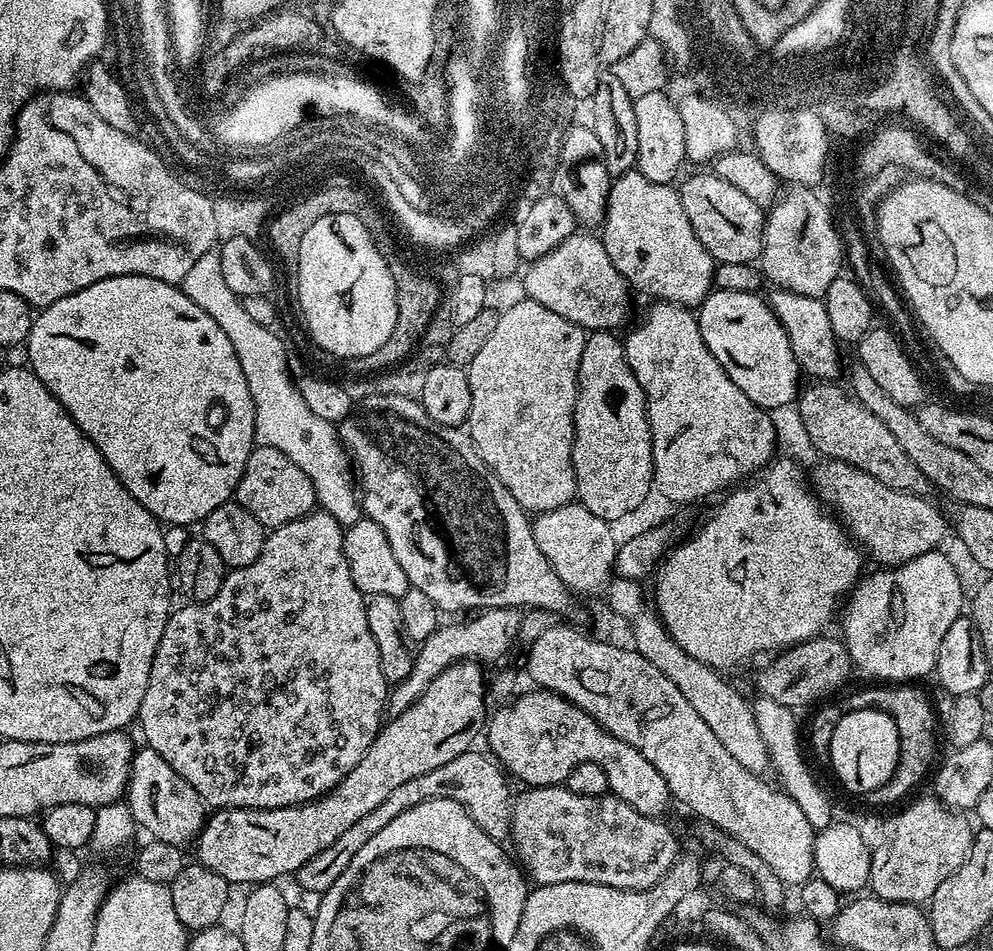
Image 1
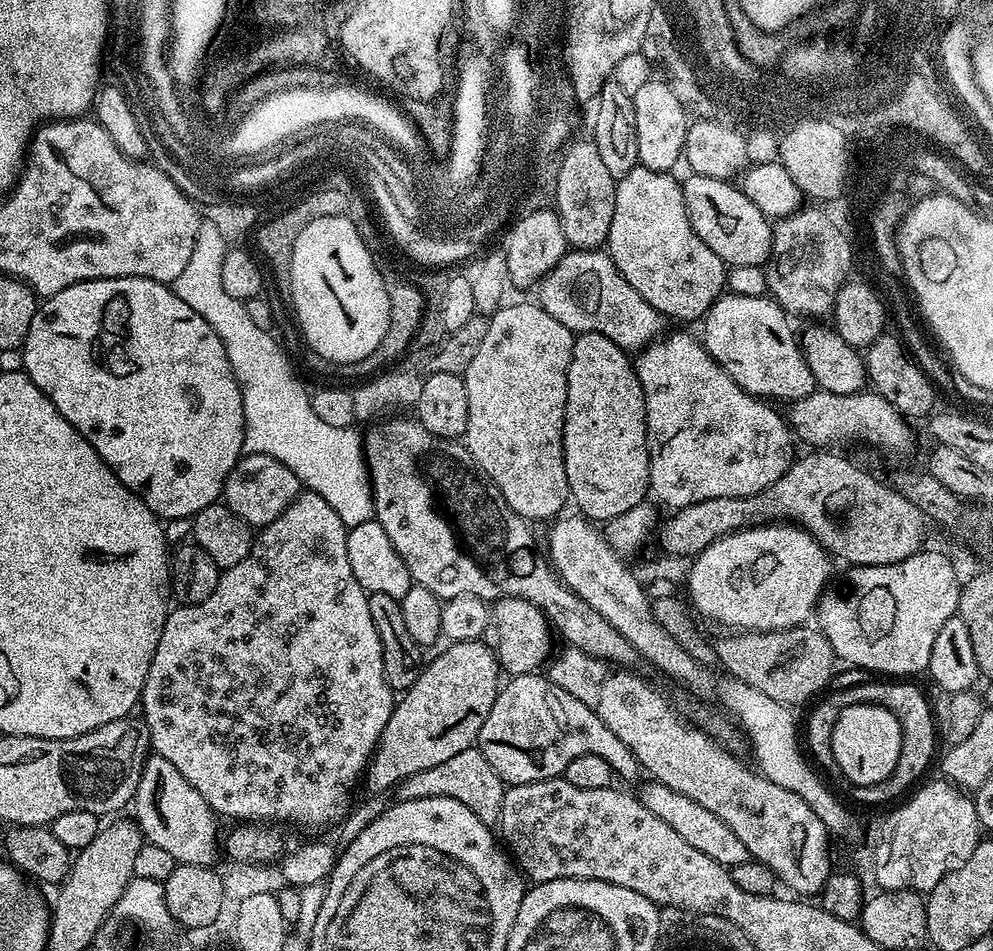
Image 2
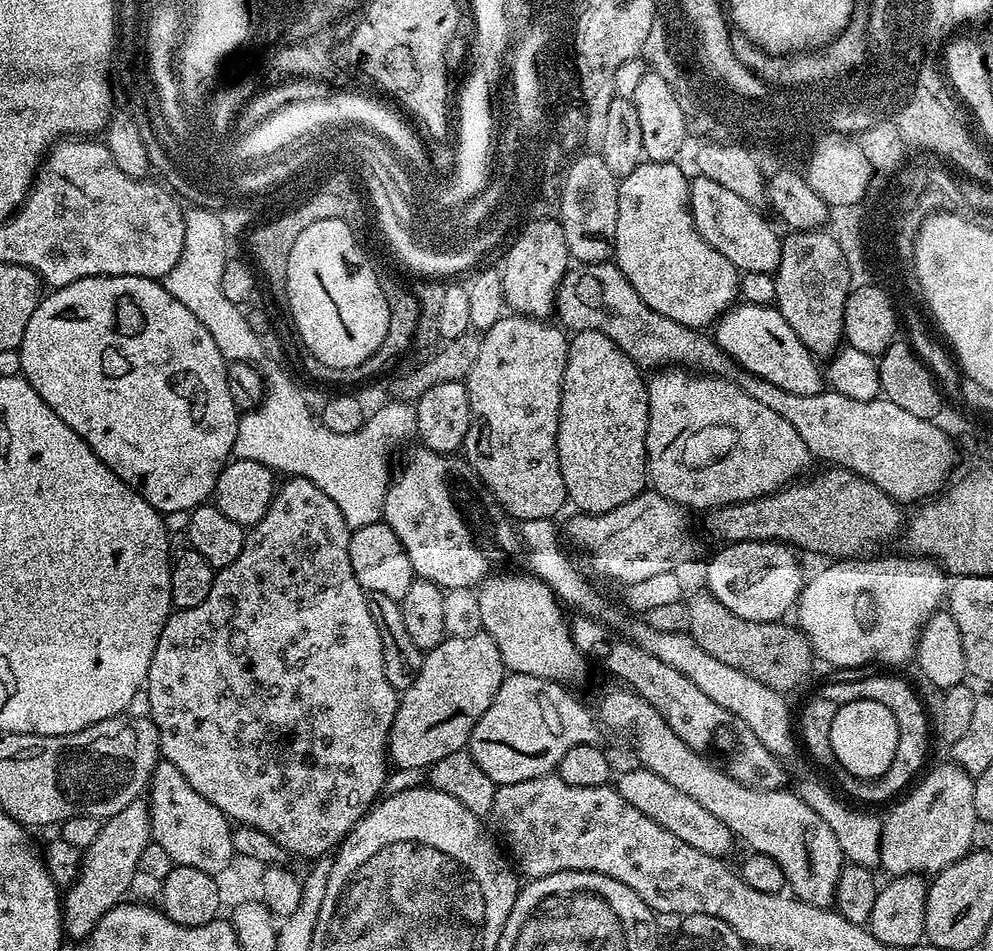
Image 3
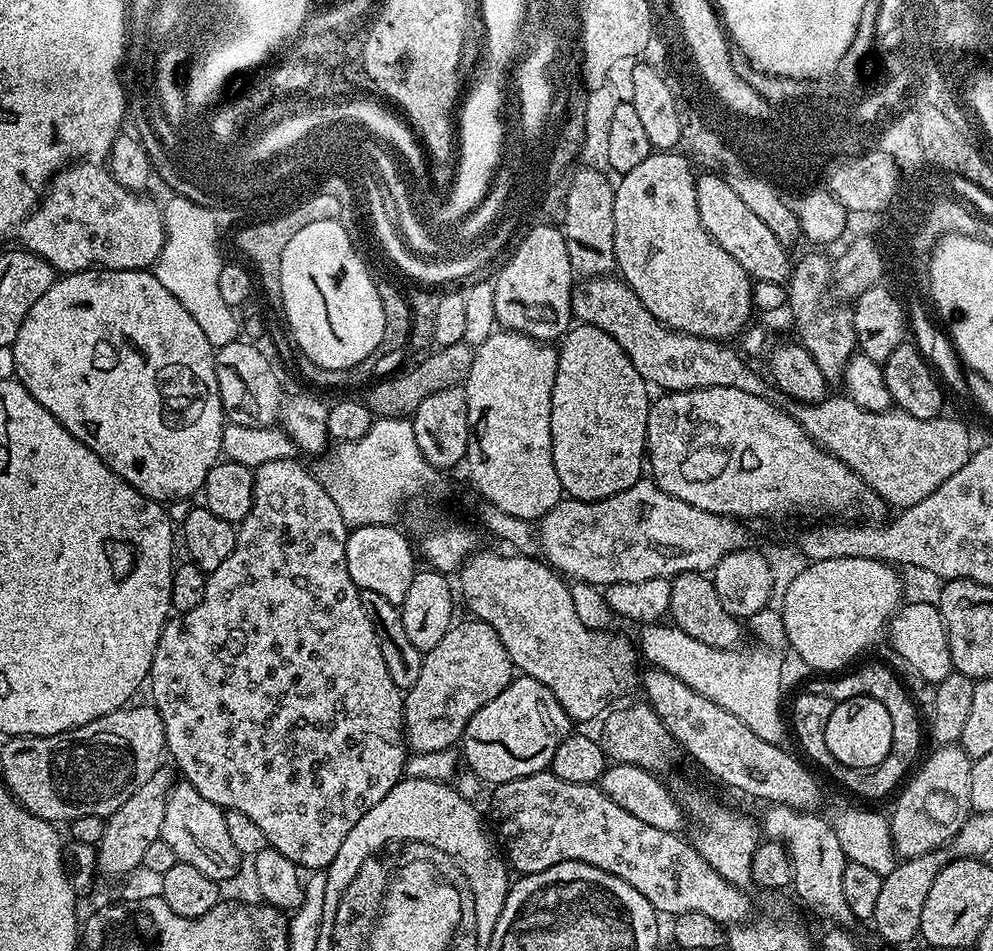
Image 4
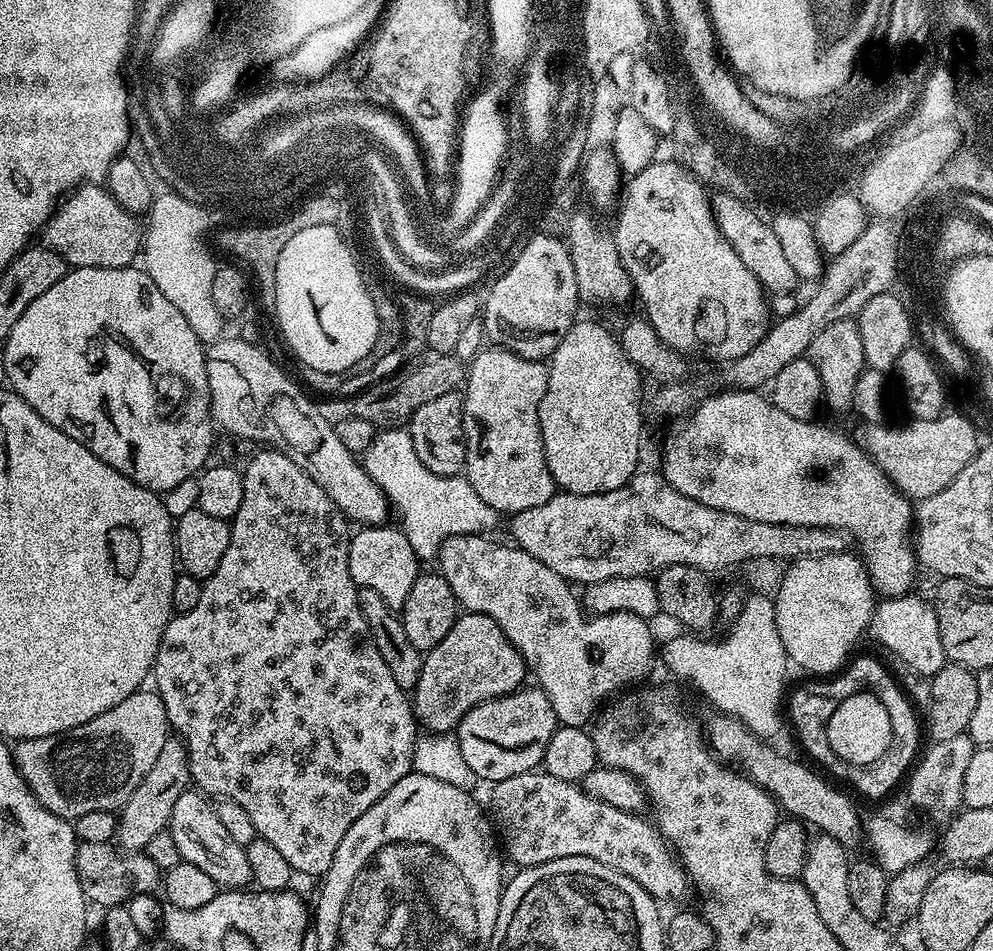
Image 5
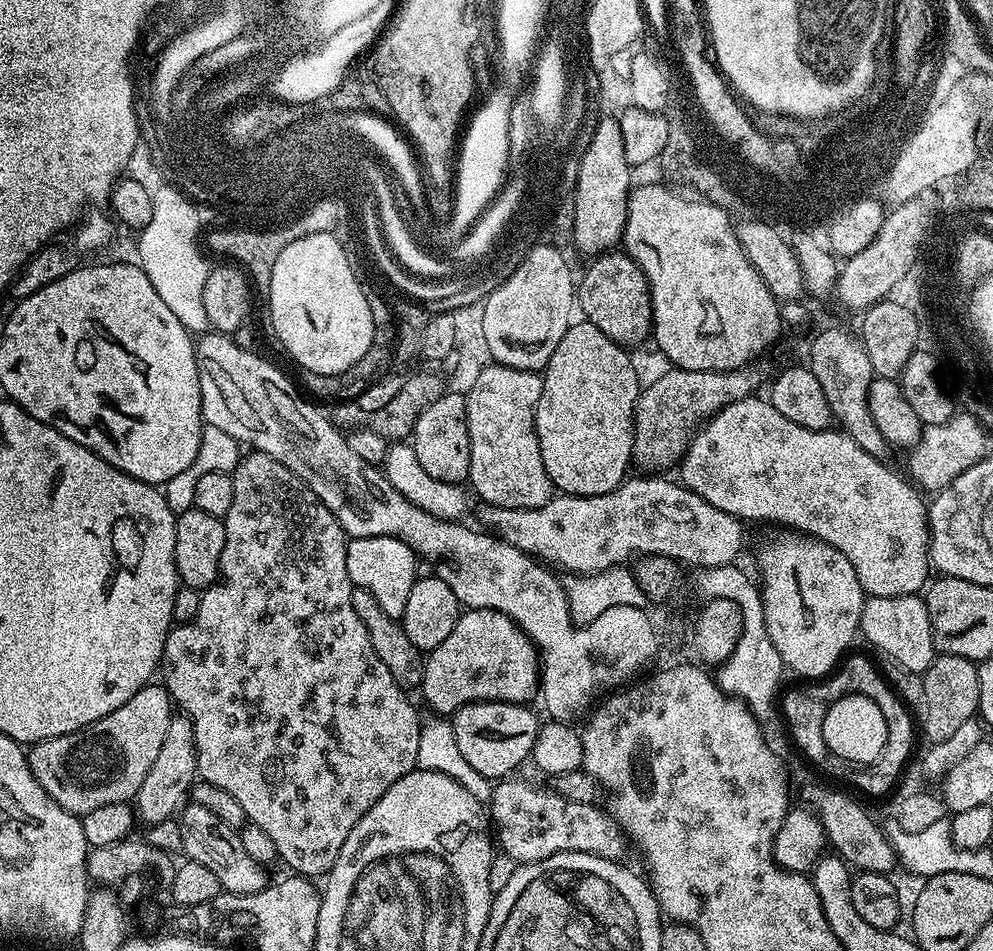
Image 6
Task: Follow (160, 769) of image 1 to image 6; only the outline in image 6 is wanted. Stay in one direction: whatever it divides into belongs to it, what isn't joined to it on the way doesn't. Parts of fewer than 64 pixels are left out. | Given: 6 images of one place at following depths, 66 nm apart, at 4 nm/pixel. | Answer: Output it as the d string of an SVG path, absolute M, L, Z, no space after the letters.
M188 802L179 813L180 829L182 830L183 855L194 862L202 862L218 877L221 889L234 894L254 894L268 887L270 877L267 876L265 865L259 864L246 854L240 841L240 832L232 828L222 818L210 814L206 806Z

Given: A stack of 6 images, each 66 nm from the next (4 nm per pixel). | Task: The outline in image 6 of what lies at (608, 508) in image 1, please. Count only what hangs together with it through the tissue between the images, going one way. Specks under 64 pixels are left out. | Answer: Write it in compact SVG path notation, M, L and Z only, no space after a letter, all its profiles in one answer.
M576 322L562 334L558 350L554 350L550 362L542 370L544 385L536 407L536 433L542 450L542 466L546 466L553 489L569 496L601 496L623 484L629 475L635 442L635 408L642 381L627 355L631 356L621 345L602 334L598 326Z

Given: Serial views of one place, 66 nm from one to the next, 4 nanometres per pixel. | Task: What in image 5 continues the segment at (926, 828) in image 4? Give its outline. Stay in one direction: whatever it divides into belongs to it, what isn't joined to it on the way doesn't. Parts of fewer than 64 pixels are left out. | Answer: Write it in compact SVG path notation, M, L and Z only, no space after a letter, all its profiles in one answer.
M966 734L938 740L929 745L929 748L927 745L923 749L922 755L907 777L908 800L917 804L926 815L944 822L961 811L964 802L962 782L966 778L966 766L970 766L970 758L975 754L977 745L973 744Z

